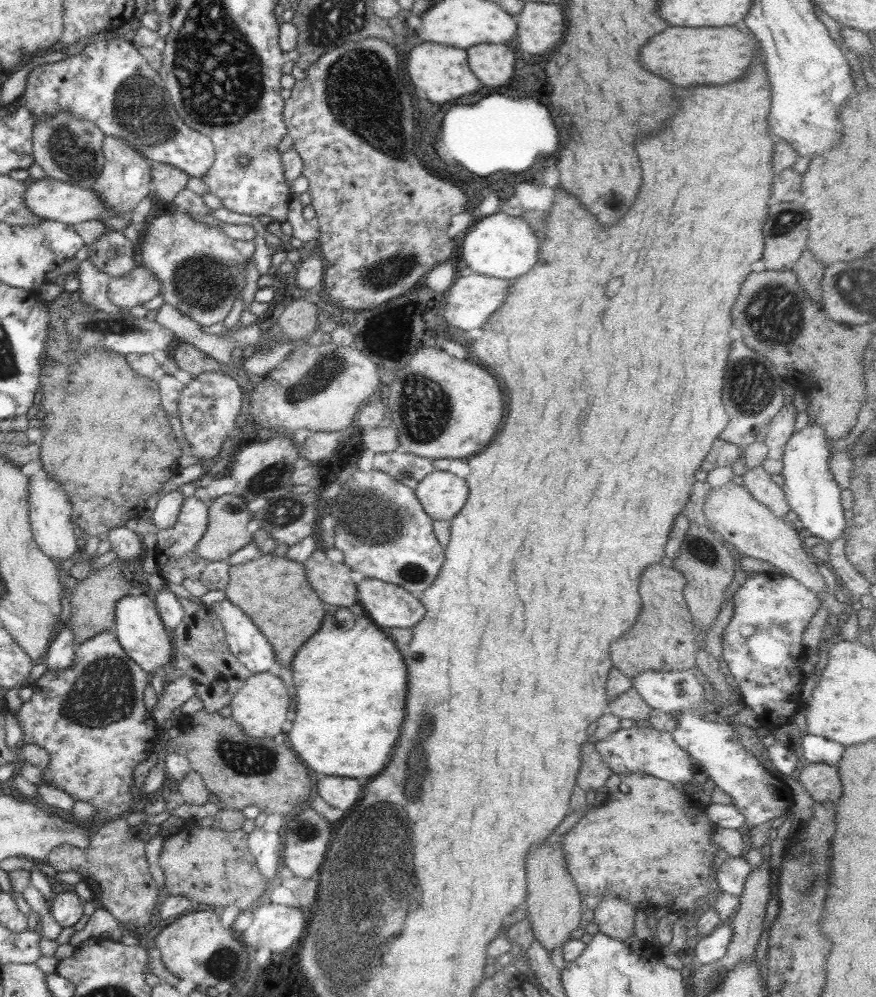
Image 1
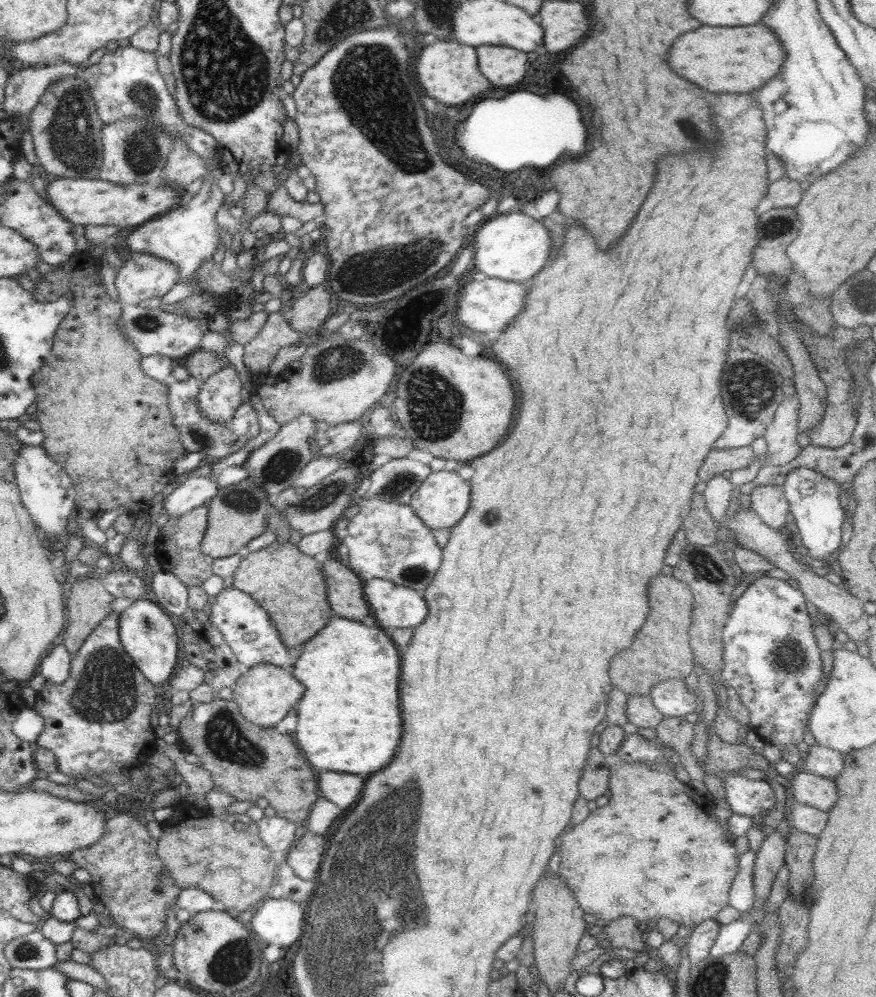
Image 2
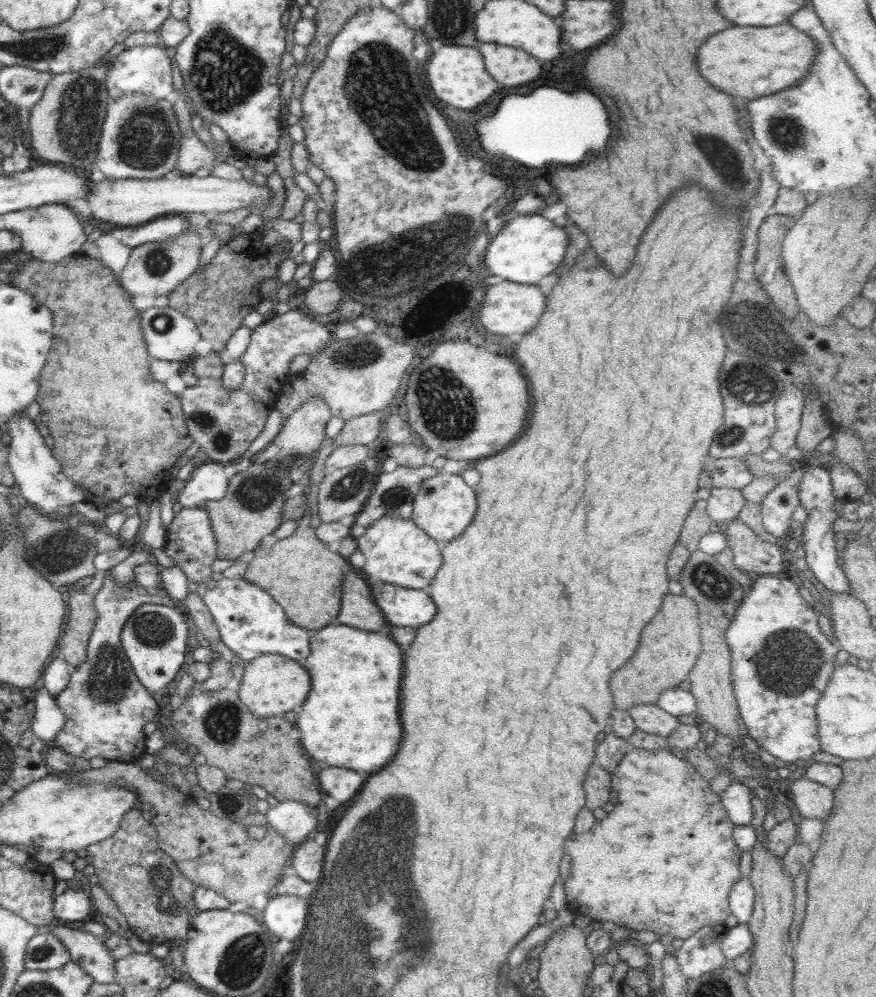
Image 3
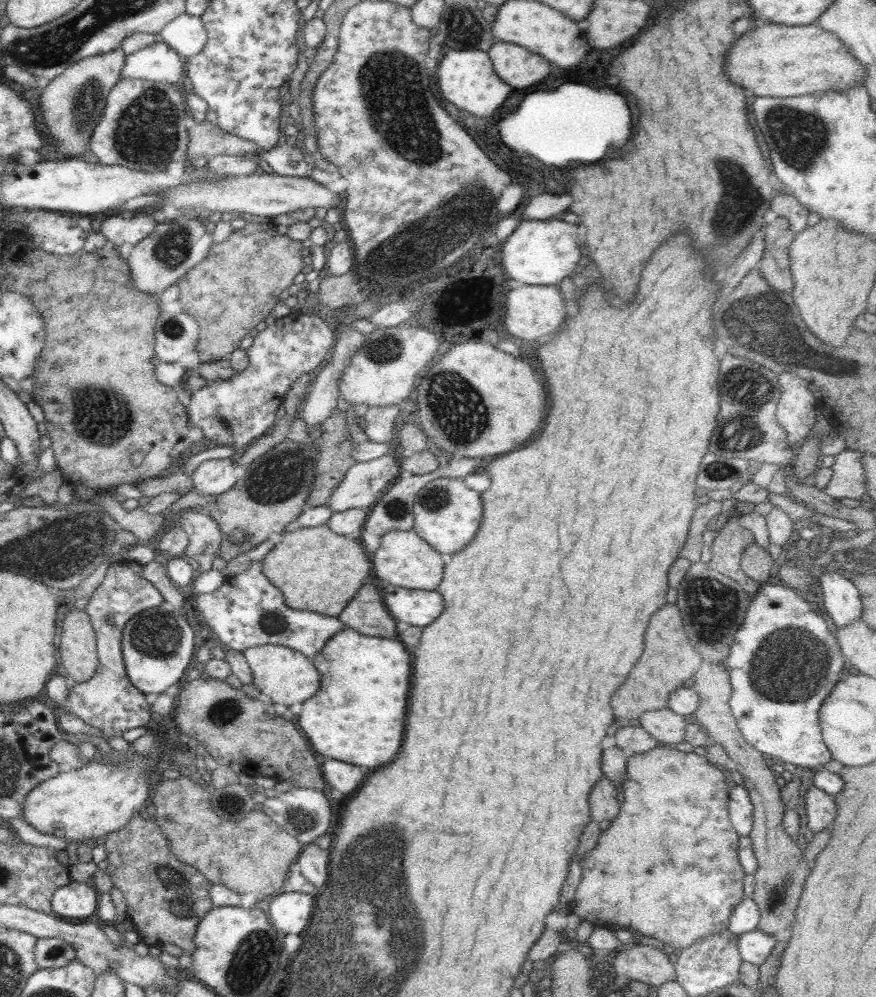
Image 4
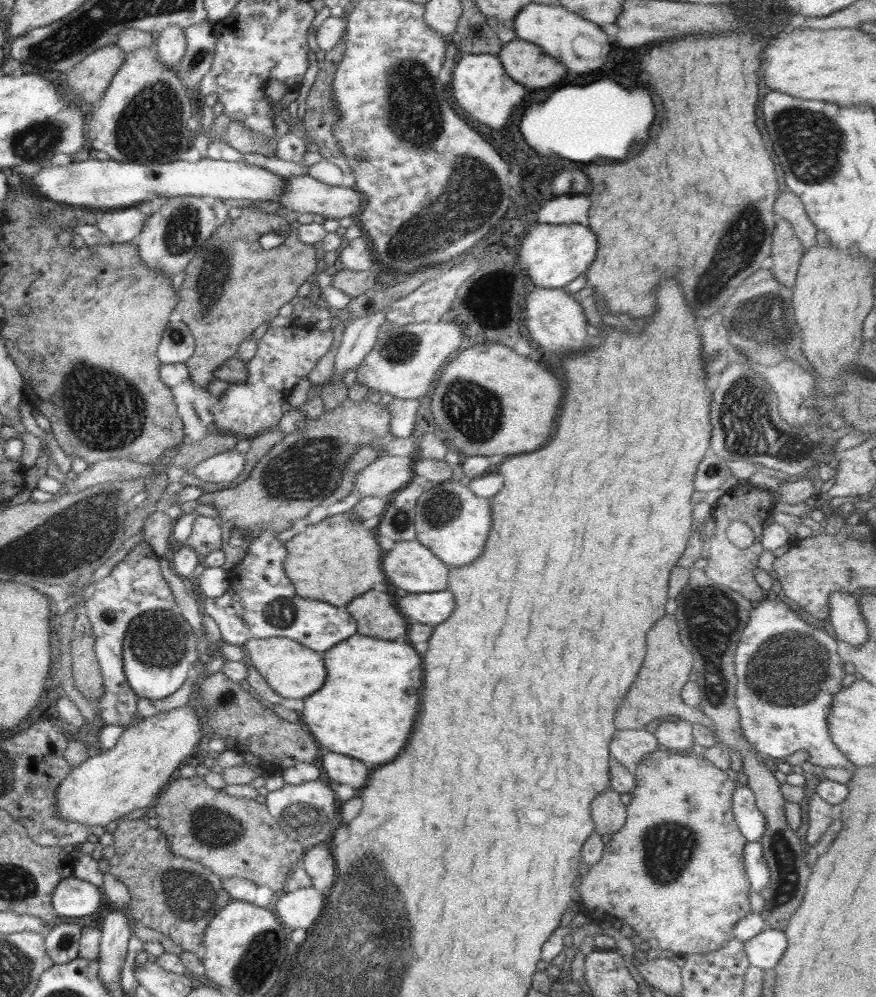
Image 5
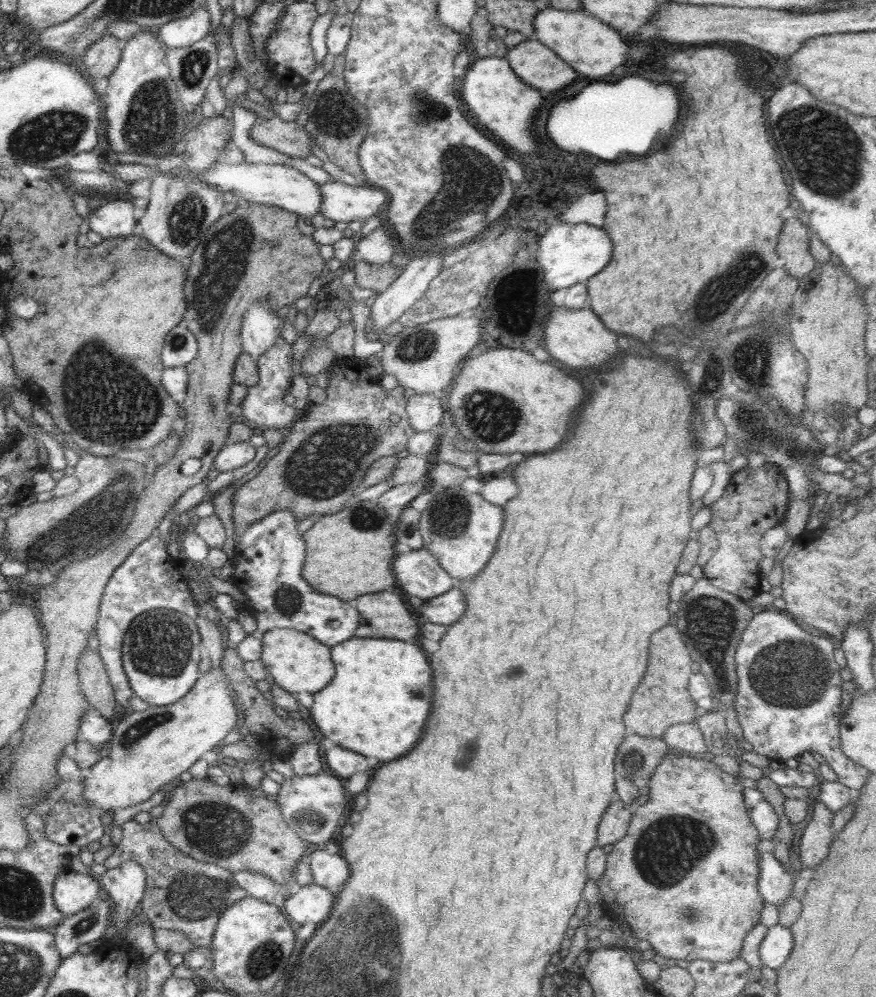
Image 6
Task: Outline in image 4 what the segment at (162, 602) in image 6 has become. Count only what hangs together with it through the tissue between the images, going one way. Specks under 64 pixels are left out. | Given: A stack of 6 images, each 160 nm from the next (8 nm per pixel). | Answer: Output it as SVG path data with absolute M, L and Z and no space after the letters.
M136 561L116 562L107 568L106 575L101 585L92 593L90 600L85 607L85 611L90 617L91 626L95 631L97 644L97 657L99 660L95 670L95 675L86 682L71 683L67 698L67 710L74 716L81 718L86 724L102 730L105 738L122 736L124 730L138 728L139 726L147 727L146 724L152 720L152 710L145 694L141 693L128 678L123 654L121 651L122 632L128 620L135 614L146 609L153 609L160 606L165 601L163 594L154 586L150 580L146 580L141 573L143 564Z

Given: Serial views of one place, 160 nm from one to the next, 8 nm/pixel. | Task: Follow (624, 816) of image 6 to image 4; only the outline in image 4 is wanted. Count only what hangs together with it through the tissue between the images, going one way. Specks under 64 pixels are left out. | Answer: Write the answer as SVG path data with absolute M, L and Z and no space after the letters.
M606 777L600 780L590 792L590 810L592 810L592 820L598 824L604 820L612 821L620 812L618 803L619 787L612 784Z

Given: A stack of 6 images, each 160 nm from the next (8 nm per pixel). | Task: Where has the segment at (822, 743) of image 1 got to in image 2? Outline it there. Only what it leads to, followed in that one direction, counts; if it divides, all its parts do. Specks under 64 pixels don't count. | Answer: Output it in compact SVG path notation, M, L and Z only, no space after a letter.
M816 743L803 758L802 770L834 781L843 769L843 756L837 751Z

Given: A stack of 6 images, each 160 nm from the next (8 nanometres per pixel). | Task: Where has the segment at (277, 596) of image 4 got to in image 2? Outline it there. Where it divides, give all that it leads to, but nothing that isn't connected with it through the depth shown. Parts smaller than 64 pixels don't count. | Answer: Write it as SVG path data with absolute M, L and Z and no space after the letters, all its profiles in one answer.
M235 586L224 587L216 596L209 597L212 606L208 616L212 626L222 634L227 645L232 649L237 661L248 668L259 664L272 664L284 670L292 670L297 661L297 651L288 648L280 638L276 625L270 621L266 609L262 608L249 594Z

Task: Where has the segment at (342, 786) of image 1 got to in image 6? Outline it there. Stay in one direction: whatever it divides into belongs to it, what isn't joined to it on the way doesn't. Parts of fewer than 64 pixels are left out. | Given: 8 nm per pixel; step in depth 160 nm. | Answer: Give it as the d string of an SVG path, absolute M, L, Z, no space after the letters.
M328 743L325 749L324 758L326 758L326 764L332 768L336 777L348 779L356 772L370 770L366 756L331 743Z

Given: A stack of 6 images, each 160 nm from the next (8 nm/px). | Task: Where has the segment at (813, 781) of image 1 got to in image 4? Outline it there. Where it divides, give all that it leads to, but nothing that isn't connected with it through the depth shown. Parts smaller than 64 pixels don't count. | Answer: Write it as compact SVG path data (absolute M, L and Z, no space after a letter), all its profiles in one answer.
M813 786L807 790L805 800L806 818L810 832L818 833L824 829L829 829L837 815L837 806L833 801L833 796L821 788Z

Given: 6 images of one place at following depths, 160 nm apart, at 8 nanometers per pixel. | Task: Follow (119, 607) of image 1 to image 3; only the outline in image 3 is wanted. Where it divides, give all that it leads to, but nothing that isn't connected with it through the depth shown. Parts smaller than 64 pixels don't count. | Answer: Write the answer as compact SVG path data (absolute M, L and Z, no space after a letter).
M141 604L126 620L121 633L122 648L138 680L150 693L166 688L166 685L177 676L178 671L185 669L190 660L189 629L189 618L181 609L160 604Z

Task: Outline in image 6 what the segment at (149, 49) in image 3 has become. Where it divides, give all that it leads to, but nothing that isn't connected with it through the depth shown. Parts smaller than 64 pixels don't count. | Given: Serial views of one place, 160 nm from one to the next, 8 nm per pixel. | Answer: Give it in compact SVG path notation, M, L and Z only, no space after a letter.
M206 2L202 4L190 16L178 18L154 30L162 45L182 48L209 37L210 30L212 30L210 13L205 5Z

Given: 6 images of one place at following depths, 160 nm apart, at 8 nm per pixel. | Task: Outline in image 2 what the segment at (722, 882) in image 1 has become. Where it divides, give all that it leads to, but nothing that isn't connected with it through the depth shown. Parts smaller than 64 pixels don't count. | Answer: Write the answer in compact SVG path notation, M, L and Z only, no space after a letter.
M747 851L739 856L738 874L732 882L729 892L729 905L740 912L748 912L753 908L754 895L754 865L756 853Z

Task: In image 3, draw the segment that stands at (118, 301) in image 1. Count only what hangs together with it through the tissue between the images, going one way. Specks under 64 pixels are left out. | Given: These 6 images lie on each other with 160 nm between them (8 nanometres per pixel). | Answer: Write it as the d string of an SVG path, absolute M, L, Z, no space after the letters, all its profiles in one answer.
M191 229L191 230L187 230L187 232L183 232L182 234L179 234L176 238L173 238L170 241L167 240L166 242L146 242L140 246L137 246L136 248L131 249L131 255L130 255L130 258L128 259L128 262L126 263L126 266L118 274L118 282L121 284L121 286L125 290L127 290L131 294L130 296L128 296L128 300L130 301L130 304L132 305L132 307L134 307L140 313L141 328L142 328L142 312L144 312L144 310L148 310L148 308L169 308L168 305L165 307L156 307L154 305L155 299L163 295L168 297L168 294L172 293L173 290L179 284L182 284L187 278L190 278L192 274L197 272L197 269L199 268L201 250L202 250L204 241L205 241L204 232L196 231L196 229Z

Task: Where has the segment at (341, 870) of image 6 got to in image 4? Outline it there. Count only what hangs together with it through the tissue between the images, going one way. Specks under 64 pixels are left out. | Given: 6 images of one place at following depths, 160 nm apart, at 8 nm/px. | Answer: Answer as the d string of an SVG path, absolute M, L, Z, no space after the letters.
M315 843L305 846L296 860L302 877L313 886L322 886L326 882L326 876L328 876L326 866L328 866L330 856L331 852L328 849L322 850Z

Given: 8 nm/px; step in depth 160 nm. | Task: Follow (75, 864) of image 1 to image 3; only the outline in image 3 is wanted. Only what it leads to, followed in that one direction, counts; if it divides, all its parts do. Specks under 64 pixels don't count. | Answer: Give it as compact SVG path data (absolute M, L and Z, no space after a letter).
M138 810L124 814L119 830L110 838L86 848L86 861L98 875L98 884L126 916L128 926L146 947L169 944L175 938L187 939L191 926L190 914L198 914L193 901L197 888L180 873L173 858L158 847L158 836L153 822L144 820Z

